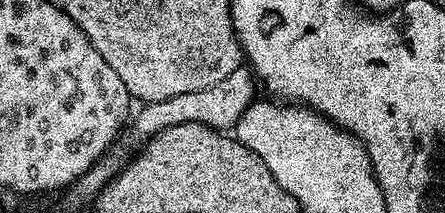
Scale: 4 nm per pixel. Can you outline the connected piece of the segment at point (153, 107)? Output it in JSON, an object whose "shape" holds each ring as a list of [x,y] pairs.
{"shape":[[[241,66],[234,70],[234,74],[222,78],[222,82],[214,82],[214,86],[206,86],[206,90],[194,90],[190,94],[174,94],[174,98],[145,103],[141,107],[144,109],[137,116],[135,113],[131,117],[132,136],[137,142],[143,142],[170,126],[178,126],[186,122],[198,122],[217,130],[235,129],[238,118],[242,118],[245,110],[257,99],[256,88],[258,92],[258,84],[253,73],[247,67]]]}

